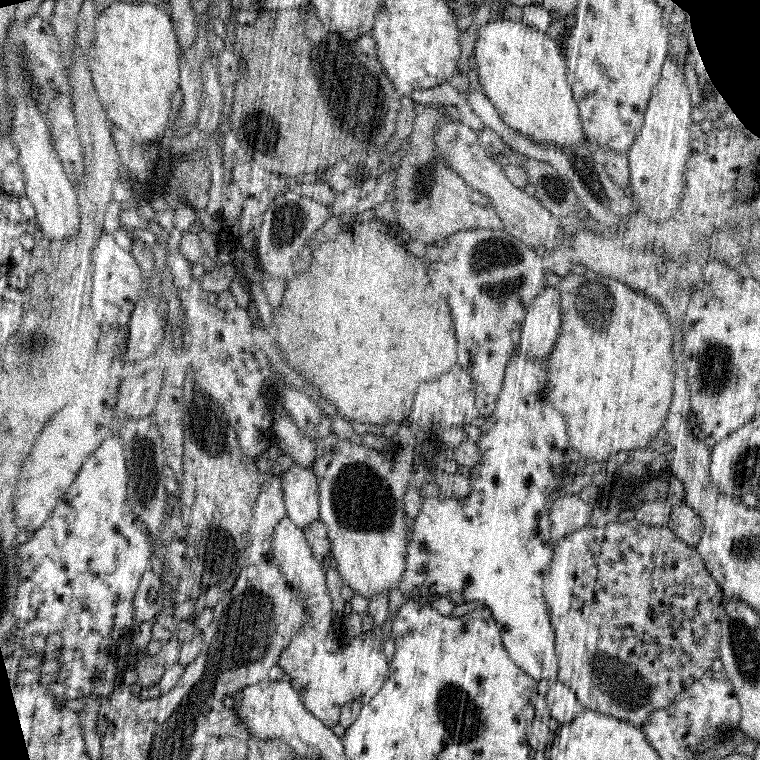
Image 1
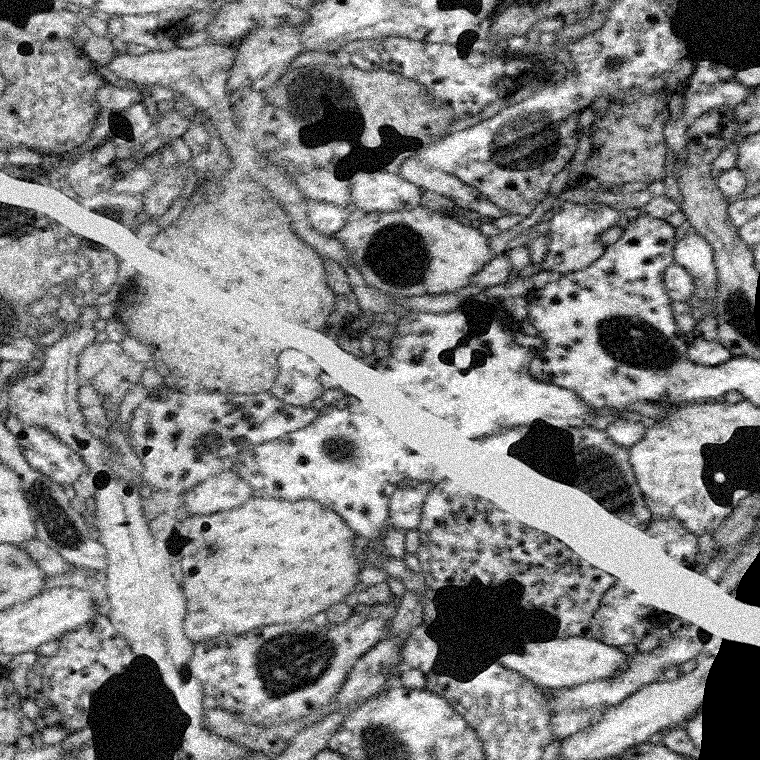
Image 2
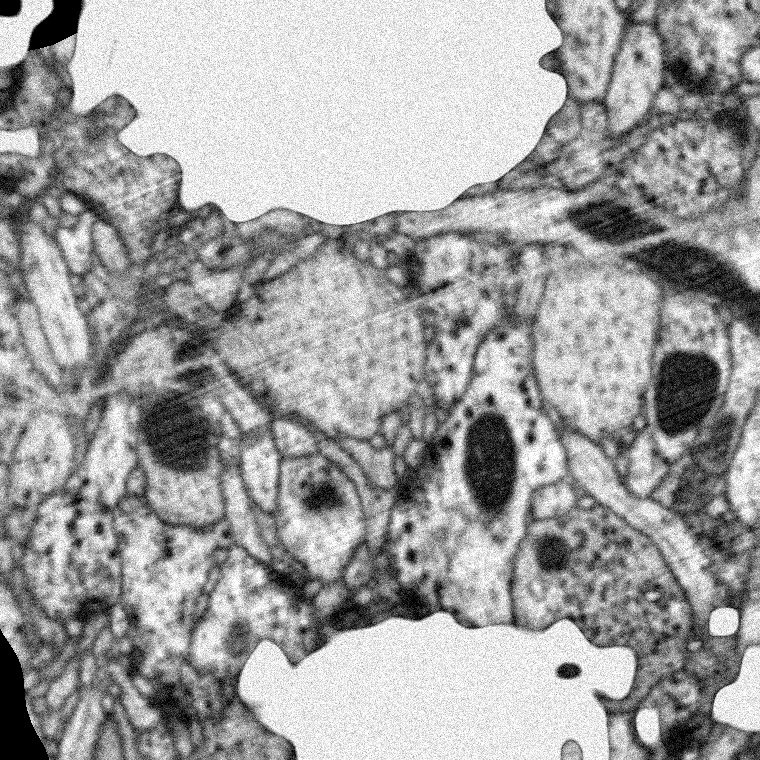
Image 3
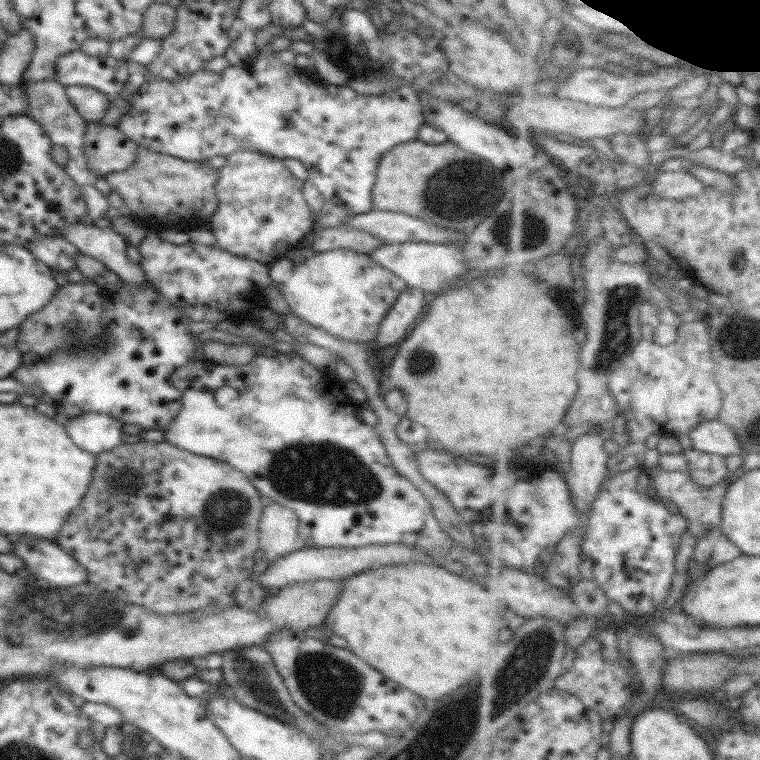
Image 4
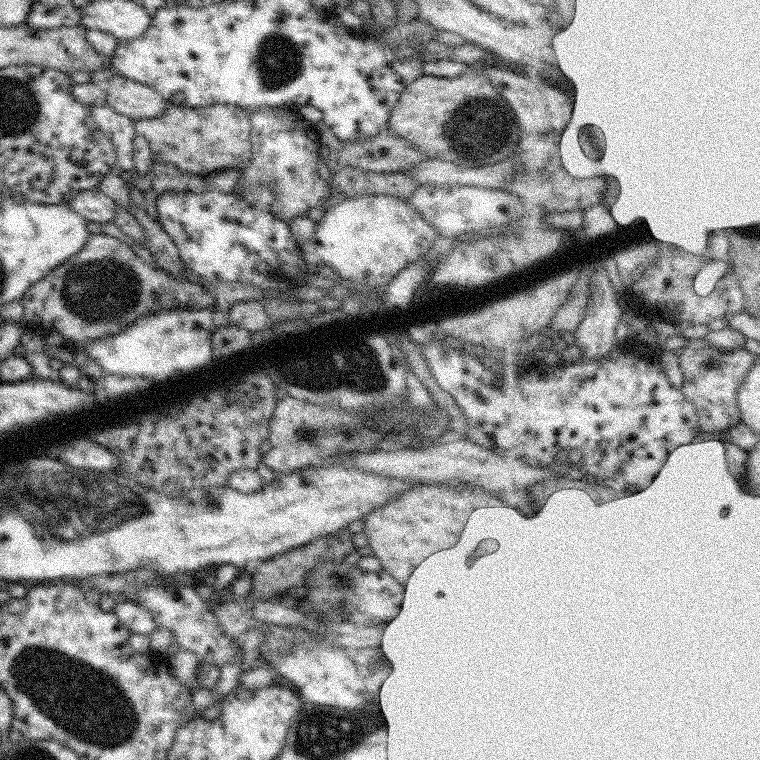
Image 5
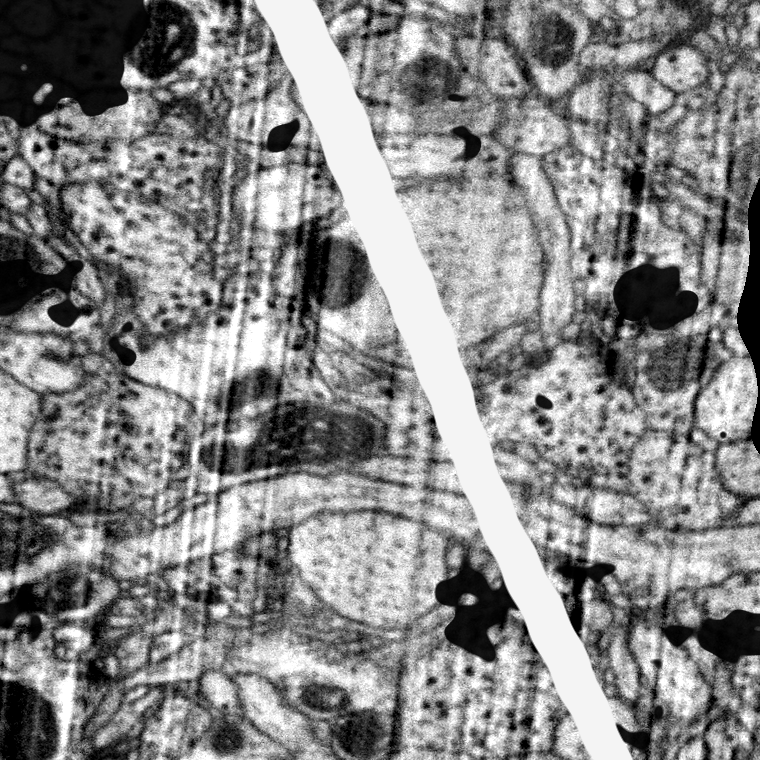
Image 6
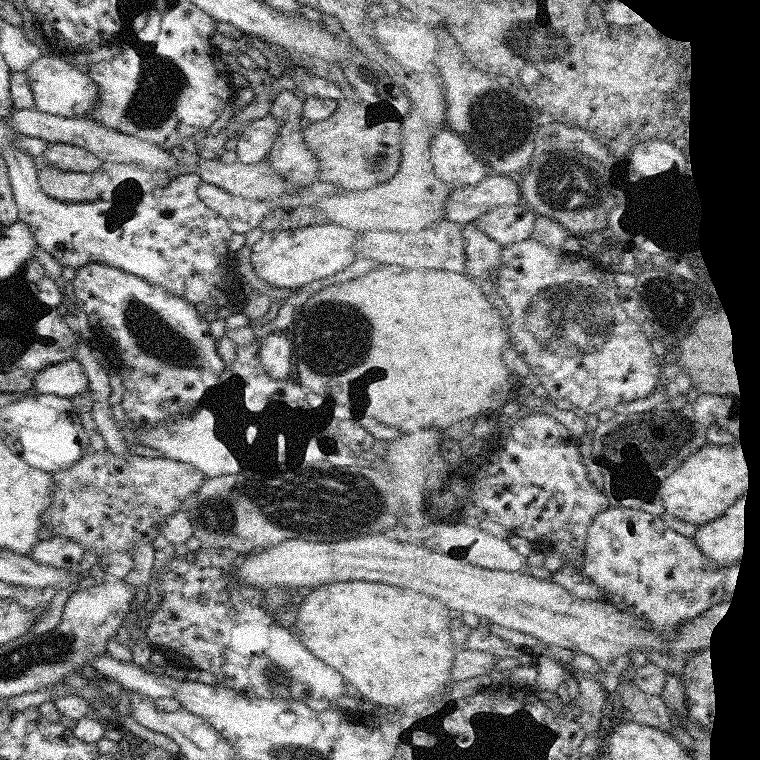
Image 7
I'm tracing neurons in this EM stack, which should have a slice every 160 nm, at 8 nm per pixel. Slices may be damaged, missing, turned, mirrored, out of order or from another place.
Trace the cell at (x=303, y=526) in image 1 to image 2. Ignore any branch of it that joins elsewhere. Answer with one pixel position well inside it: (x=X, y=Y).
(x=382, y=193)

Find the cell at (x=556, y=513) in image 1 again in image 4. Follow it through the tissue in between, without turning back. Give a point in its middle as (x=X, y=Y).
(x=278, y=535)

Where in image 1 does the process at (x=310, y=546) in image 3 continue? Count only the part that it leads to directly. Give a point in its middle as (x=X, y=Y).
(x=362, y=500)

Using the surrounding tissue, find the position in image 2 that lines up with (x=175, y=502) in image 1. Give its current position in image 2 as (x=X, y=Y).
(x=398, y=69)

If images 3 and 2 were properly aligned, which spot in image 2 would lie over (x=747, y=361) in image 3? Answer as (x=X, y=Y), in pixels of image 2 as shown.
(x=276, y=723)

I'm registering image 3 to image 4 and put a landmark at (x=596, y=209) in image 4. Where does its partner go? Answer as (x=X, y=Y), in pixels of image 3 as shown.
(x=149, y=295)

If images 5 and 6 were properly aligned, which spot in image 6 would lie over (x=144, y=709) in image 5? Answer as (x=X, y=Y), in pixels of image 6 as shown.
(x=64, y=723)

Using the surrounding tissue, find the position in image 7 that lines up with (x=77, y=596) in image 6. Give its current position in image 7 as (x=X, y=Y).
(x=66, y=665)

